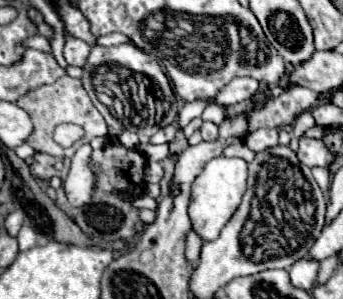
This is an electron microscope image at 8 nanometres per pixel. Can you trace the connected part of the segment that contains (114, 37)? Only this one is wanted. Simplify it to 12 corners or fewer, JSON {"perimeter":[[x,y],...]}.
{"perimeter":[[107,34],[97,40],[101,46],[129,42],[125,34]]}

